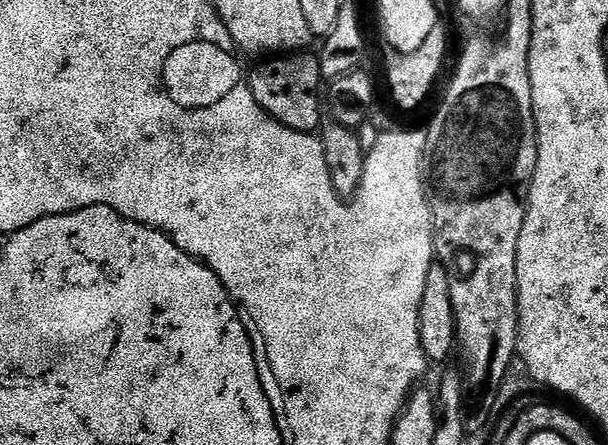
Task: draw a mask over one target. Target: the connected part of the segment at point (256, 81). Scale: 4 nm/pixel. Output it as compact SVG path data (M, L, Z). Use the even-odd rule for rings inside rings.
M301 50L291 54L276 54L259 61L256 69L247 73L248 88L254 94L254 102L262 106L267 116L273 116L282 126L295 132L315 133L321 127L322 73L320 57L311 51Z

